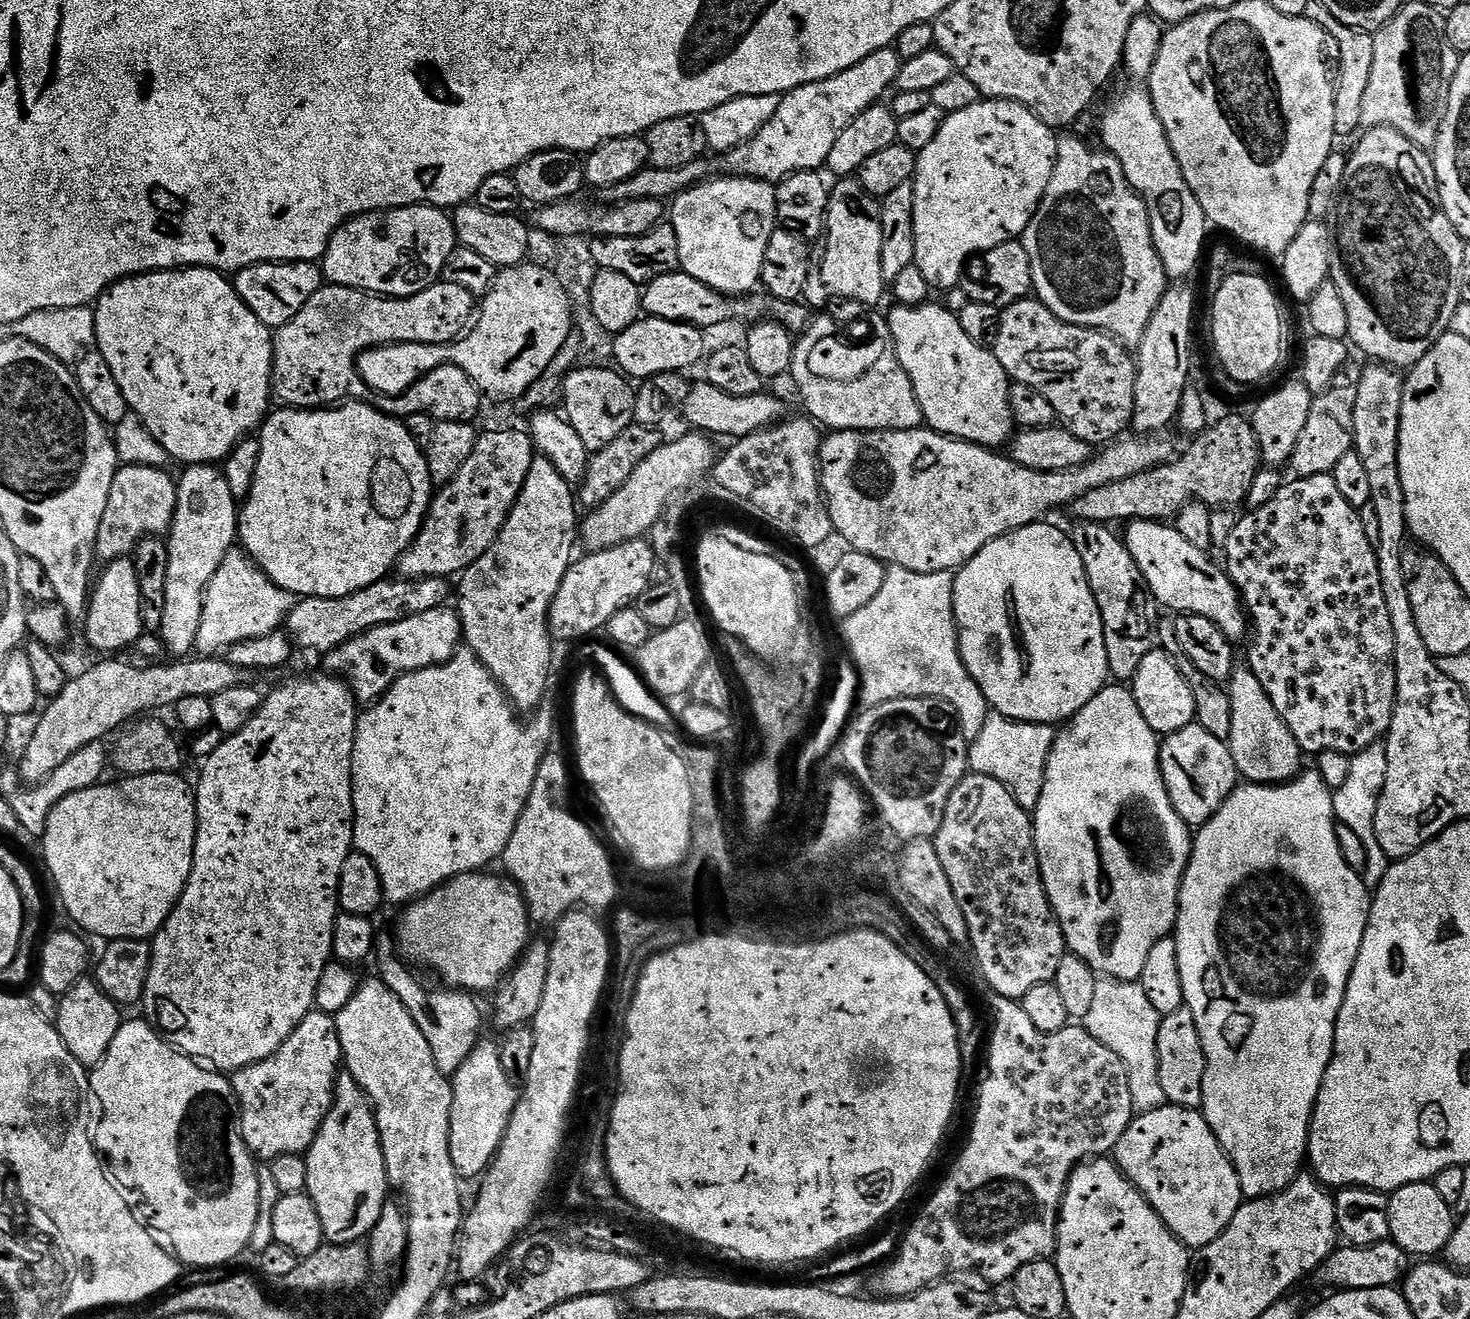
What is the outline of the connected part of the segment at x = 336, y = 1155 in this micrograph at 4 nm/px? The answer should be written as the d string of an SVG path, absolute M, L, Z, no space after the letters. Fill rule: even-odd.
M344 1074L336 1081L336 1097L330 1110L306 1153L308 1162L308 1187L306 1195L314 1202L318 1218L322 1218L324 1239L330 1244L355 1244L363 1241L379 1221L383 1206L390 1200L388 1171L384 1165L384 1155L380 1145L380 1135L376 1125L376 1113L368 1101L368 1095L361 1090L354 1078Z

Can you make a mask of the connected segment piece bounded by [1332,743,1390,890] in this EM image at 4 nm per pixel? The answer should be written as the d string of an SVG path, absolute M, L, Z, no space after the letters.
M1383 743L1372 744L1352 757L1350 775L1346 778L1345 785L1332 792L1332 805L1336 811L1337 821L1350 826L1350 830L1354 830L1358 838L1362 838L1362 846L1366 846L1368 861L1364 867L1362 879L1369 890L1375 890L1380 885L1390 867L1388 856L1382 850L1382 846L1378 846L1378 838L1374 834L1374 814L1378 810L1378 798L1382 794L1382 786L1385 782Z

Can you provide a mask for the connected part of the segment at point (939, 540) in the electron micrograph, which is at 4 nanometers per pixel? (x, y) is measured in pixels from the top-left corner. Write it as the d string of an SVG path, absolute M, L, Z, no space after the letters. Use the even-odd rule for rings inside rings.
M927 426L911 428L910 430L898 430L897 432L837 432L823 437L820 446L820 488L824 492L824 498L828 506L828 513L832 519L832 527L837 537L848 543L847 547L854 552L870 554L878 558L885 566L895 566L905 568L918 574L934 574L935 572L952 572L959 570L973 560L994 538L1006 535L1019 528L1024 528L1027 524L1034 524L1045 519L1047 512L1052 512L1055 508L1064 509L1070 506L1082 494L1090 494L1090 490L1098 490L1098 486L1110 486L1110 482L1122 482L1122 478L1134 478L1134 474L1148 472L1152 468L1157 468L1159 464L1169 463L1177 455L1176 444L1168 437L1167 431L1155 434L1132 434L1127 438L1117 438L1103 449L1101 454L1093 455L1091 460L1085 464L1074 466L1070 470L1061 472L1039 472L1023 468L1022 465L1014 463L1007 455L999 456L999 451L991 448L984 448L981 444L972 444L969 440L954 440L951 436L943 436L941 432L933 432Z

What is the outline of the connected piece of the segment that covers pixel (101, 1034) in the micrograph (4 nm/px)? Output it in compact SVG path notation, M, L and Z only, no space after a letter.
M92 978L78 981L71 990L59 997L54 1021L56 1029L62 1042L66 1042L66 1050L78 1058L83 1068L91 1070L106 1058L106 1050L110 1050L110 1042L114 1042L114 1034L118 1034L122 1023L120 1012L121 1005L113 1002Z

